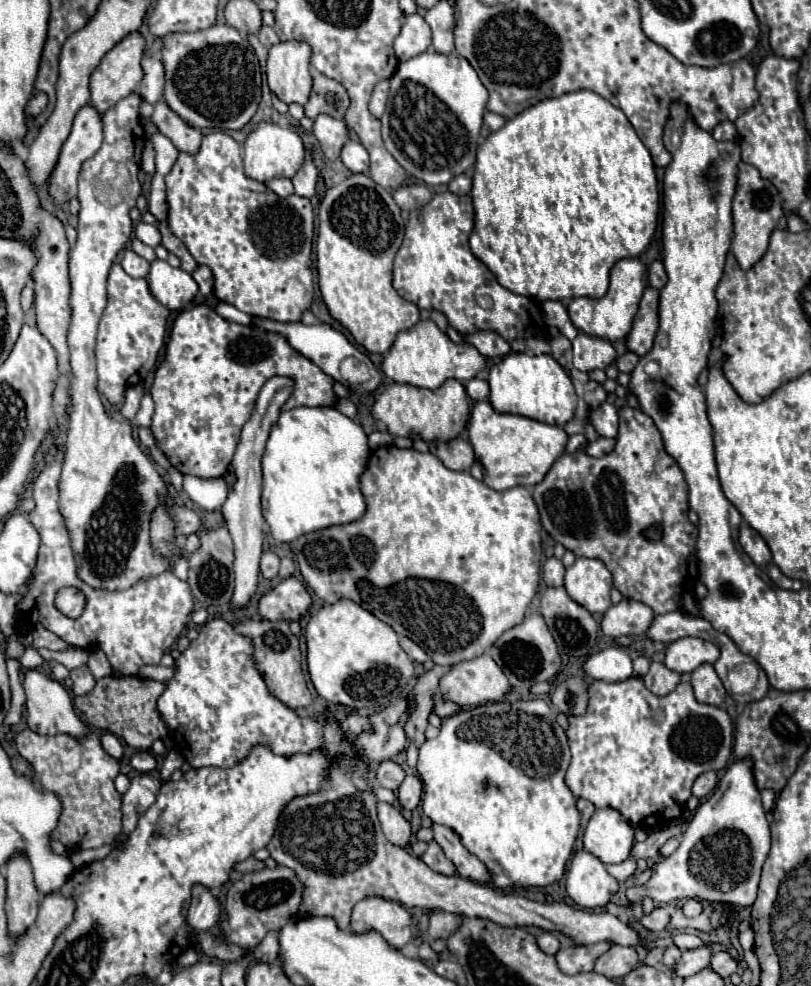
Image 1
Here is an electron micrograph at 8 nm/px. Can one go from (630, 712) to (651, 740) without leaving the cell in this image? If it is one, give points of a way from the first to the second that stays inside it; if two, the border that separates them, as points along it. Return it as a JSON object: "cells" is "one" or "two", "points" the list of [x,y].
{"cells":"one","points":[[630,734]]}

